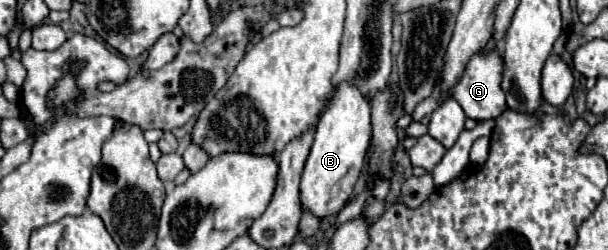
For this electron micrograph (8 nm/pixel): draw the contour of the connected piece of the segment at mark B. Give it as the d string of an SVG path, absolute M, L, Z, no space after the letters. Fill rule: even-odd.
M344 80L334 88L330 106L316 124L314 144L310 148L300 182L302 208L312 210L318 218L338 214L346 204L348 196L352 194L352 188L362 172L368 146L370 146L370 100L360 92L358 86Z

